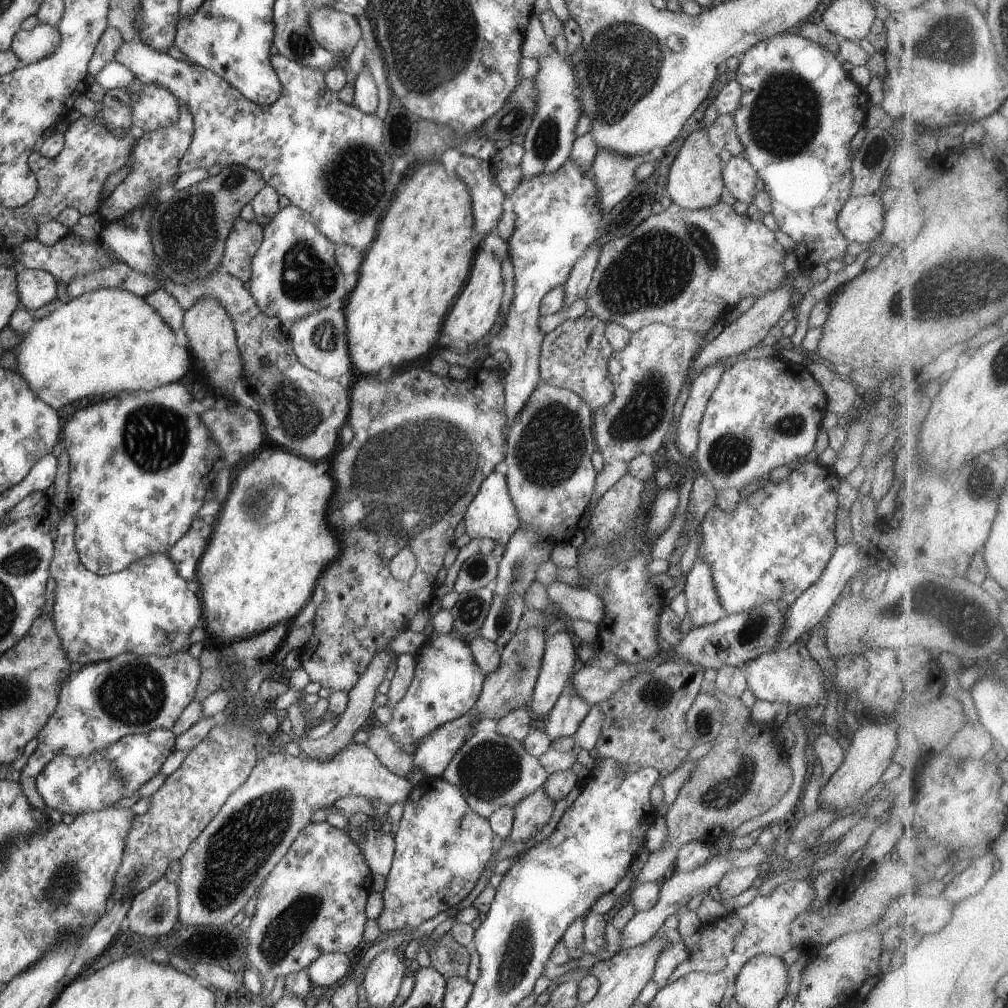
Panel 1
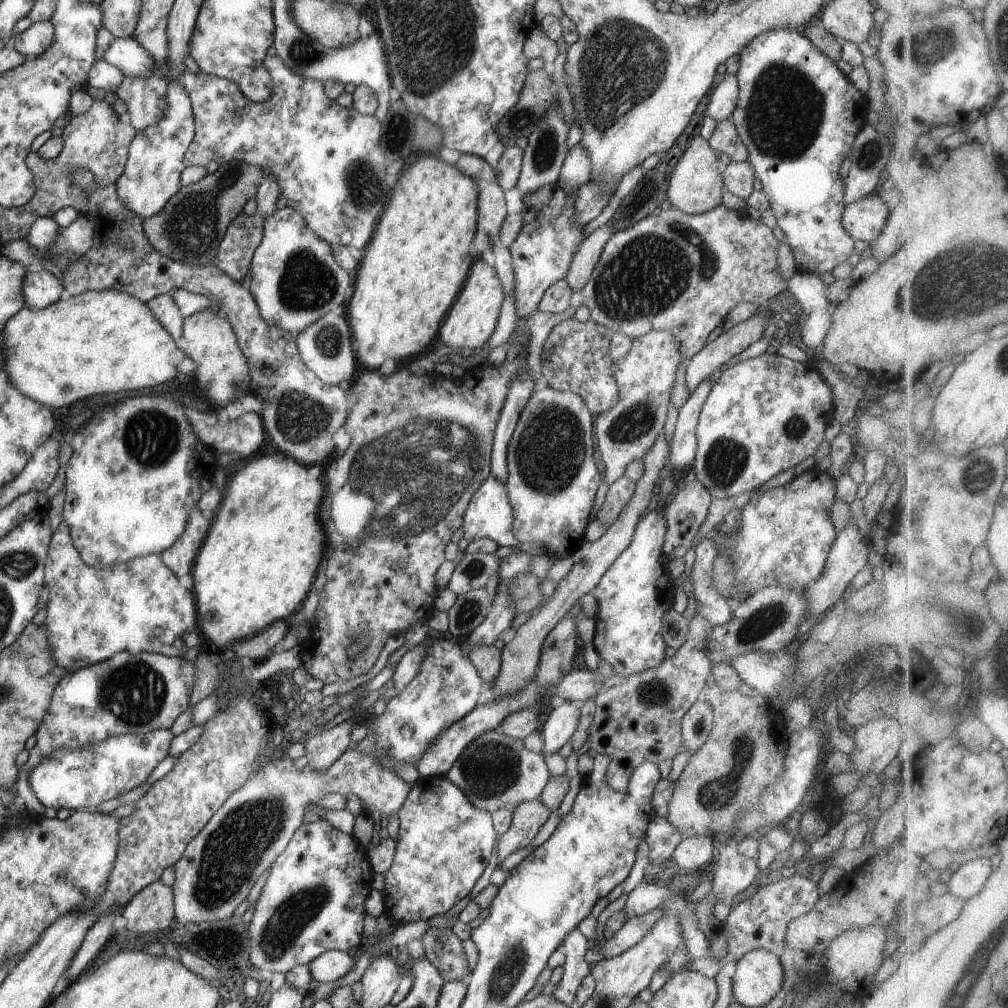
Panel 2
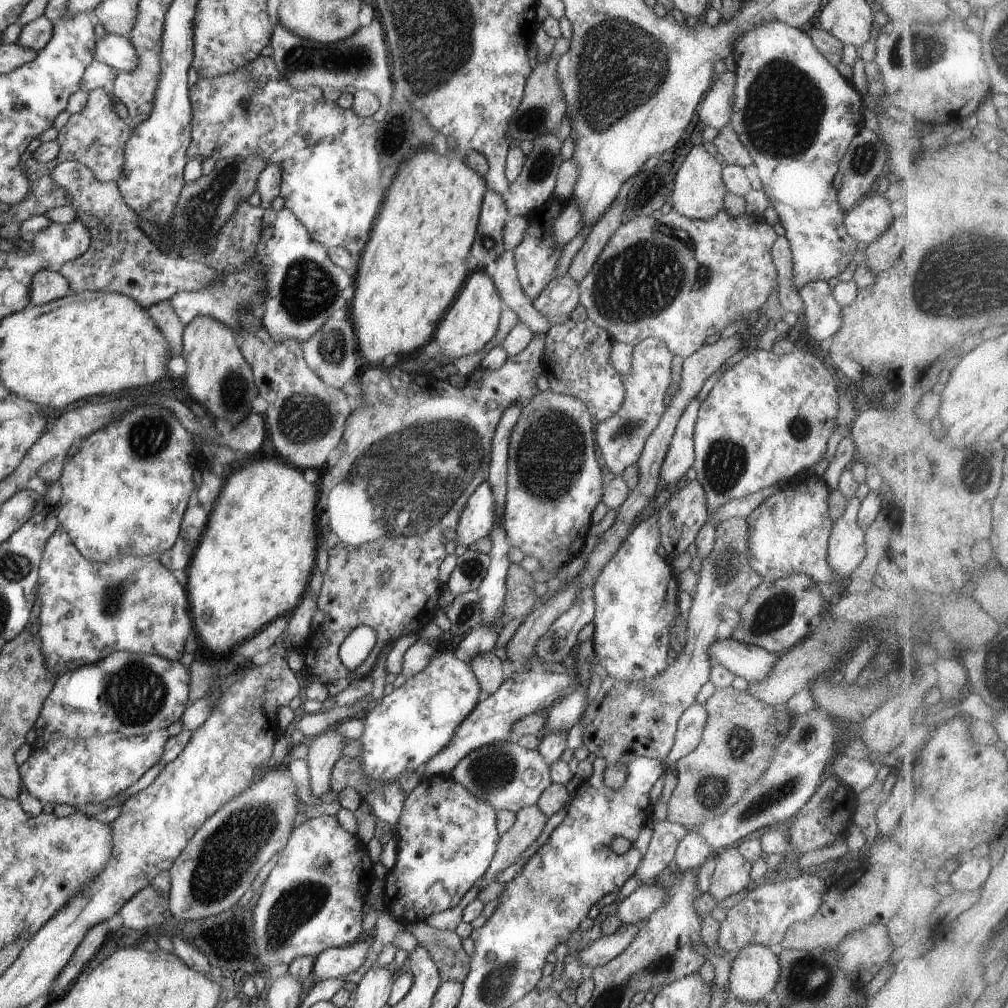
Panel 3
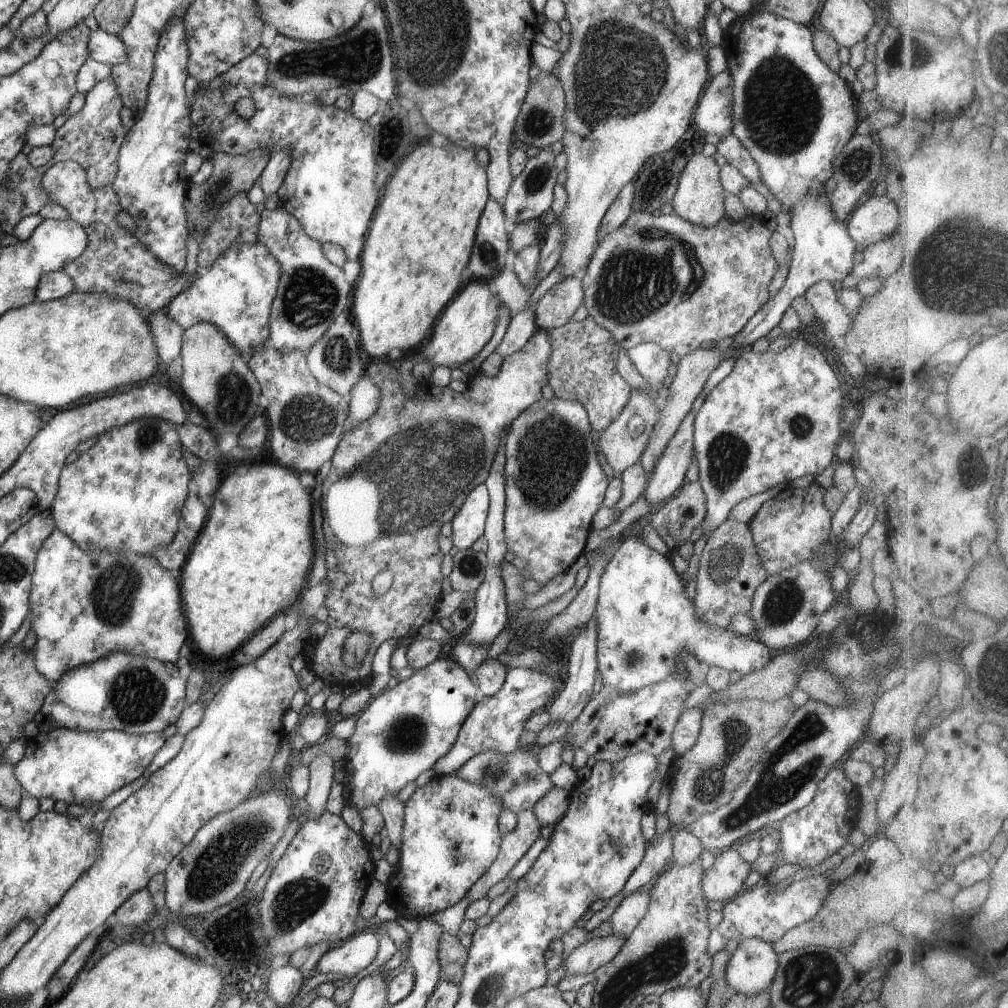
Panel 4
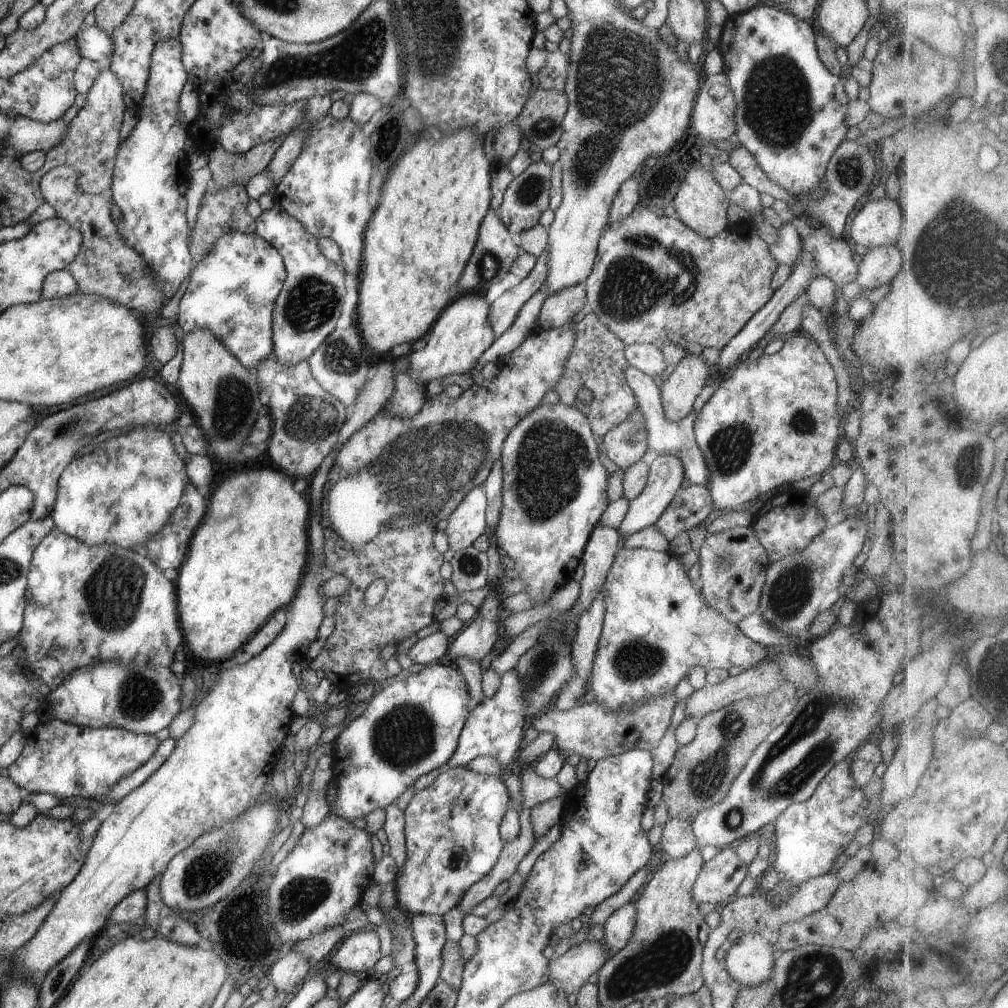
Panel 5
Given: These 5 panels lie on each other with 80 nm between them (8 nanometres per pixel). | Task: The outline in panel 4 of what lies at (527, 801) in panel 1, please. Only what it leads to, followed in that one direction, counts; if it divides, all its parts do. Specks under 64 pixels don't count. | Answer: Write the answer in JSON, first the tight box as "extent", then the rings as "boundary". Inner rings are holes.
{"extent":[467,809,541,902],"boundary":[[[532,809],[517,814],[516,826],[502,837],[496,860],[467,892],[470,902],[484,898],[496,883],[507,879],[512,867],[516,866],[527,850],[530,850],[530,846],[538,840],[541,828],[540,821]]]}

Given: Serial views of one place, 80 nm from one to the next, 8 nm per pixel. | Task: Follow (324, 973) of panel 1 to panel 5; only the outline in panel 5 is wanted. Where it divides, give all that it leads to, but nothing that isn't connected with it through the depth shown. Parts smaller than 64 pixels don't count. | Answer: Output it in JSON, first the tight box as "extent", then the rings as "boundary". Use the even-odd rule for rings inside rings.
{"extent":[330,930,382,972],"boundary":[[[374,930],[355,931],[342,940],[340,948],[330,956],[330,964],[334,964],[342,972],[366,972],[374,968],[374,964],[382,958],[380,940]]]}

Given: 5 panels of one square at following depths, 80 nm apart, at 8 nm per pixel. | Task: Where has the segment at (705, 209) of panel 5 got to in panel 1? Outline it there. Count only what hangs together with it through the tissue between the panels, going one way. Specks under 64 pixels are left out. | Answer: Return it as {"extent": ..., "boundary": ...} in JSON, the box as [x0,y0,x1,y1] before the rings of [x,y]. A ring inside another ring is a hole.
{"extent":[666,130,724,210],"boundary":[[[698,130],[688,134],[682,148],[674,158],[668,174],[666,184],[666,195],[672,199],[680,208],[686,210],[700,210],[710,208],[720,202],[723,184],[724,163],[717,152],[710,144],[705,130]]]}

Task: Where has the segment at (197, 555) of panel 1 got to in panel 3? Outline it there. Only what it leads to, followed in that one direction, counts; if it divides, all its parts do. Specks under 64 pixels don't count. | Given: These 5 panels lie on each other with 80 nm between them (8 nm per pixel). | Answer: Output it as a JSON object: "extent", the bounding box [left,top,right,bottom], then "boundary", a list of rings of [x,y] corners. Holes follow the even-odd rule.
{"extent":[157,494,209,570],"boundary":[[[192,494],[188,502],[186,512],[180,526],[180,533],[176,543],[170,550],[157,555],[162,566],[168,570],[186,570],[194,550],[200,542],[200,536],[206,529],[209,515],[206,510],[200,506],[200,502],[196,499],[195,494]]]}

